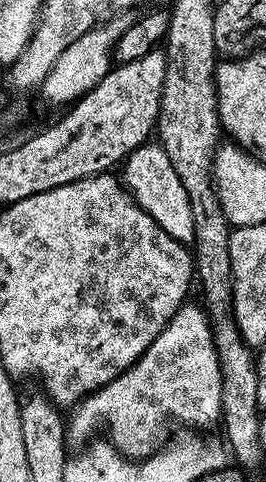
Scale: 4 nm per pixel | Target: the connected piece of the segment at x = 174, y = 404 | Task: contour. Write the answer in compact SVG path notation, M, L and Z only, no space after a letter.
M184 303L181 308L173 315L173 319L167 322L166 327L157 335L157 339L153 339L153 343L148 347L142 355L139 356L139 361L135 365L130 365L120 377L113 379L105 387L101 387L96 393L90 393L83 398L78 405L74 406L72 417L67 421L67 439L68 442L75 443L75 441L83 441L87 443L96 436L98 429L111 429L109 440L116 449L119 450L122 456L128 459L142 459L151 456L152 453L163 448L169 440L167 432L171 429L171 421L184 421L187 425L211 425L220 420L223 411L223 376L221 375L221 367L219 366L219 356L215 350L215 338L211 336L212 324L204 310L199 309L192 303Z

